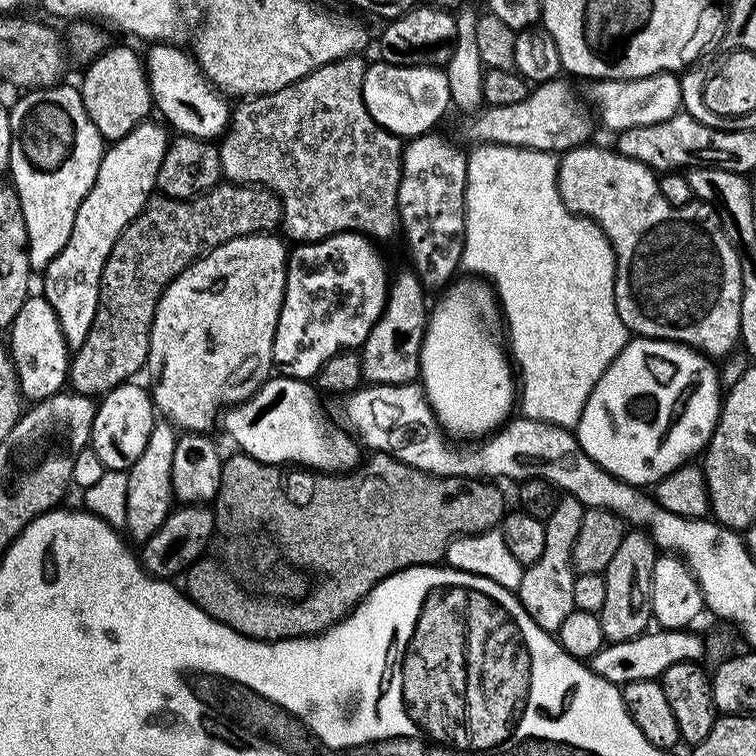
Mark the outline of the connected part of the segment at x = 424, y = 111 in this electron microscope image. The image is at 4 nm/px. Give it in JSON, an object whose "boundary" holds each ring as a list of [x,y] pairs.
{"boundary":[[[383,60],[369,63],[363,76],[363,101],[370,116],[384,129],[404,140],[433,131],[452,104],[448,73],[436,67],[434,64],[422,67],[394,66]]]}

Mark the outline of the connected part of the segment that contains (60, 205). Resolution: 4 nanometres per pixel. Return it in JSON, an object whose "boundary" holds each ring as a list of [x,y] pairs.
{"boundary":[[[61,82],[50,88],[37,88],[23,93],[24,96],[15,105],[11,105],[10,118],[10,158],[8,172],[10,183],[16,189],[16,197],[20,199],[22,218],[26,222],[28,235],[28,257],[34,270],[43,270],[66,246],[66,238],[70,238],[70,230],[74,230],[74,218],[78,215],[78,206],[82,206],[82,198],[90,194],[94,186],[94,178],[98,178],[98,166],[106,151],[106,141],[98,134],[98,126],[90,122],[86,114],[86,106],[80,97],[79,87],[72,88],[67,82]]]}

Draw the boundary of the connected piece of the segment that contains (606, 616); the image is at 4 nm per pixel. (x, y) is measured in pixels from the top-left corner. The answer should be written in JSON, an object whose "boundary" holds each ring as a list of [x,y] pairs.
{"boundary":[[[643,530],[625,531],[610,566],[602,573],[606,582],[606,599],[599,612],[605,641],[622,642],[638,638],[649,631],[652,619],[652,591],[654,590],[654,562],[658,555],[656,543]]]}

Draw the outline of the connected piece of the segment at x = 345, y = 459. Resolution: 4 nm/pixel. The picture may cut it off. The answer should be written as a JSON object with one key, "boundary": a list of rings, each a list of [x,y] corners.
{"boundary":[[[276,374],[265,380],[264,385],[250,399],[231,405],[223,413],[222,424],[224,420],[224,428],[228,431],[229,438],[240,447],[237,449],[243,455],[253,456],[263,464],[299,466],[305,470],[329,474],[351,472],[361,463],[361,445],[343,427],[337,426],[335,423],[332,425],[316,409],[316,396],[318,397],[317,389],[309,381],[295,380],[292,376]]]}

